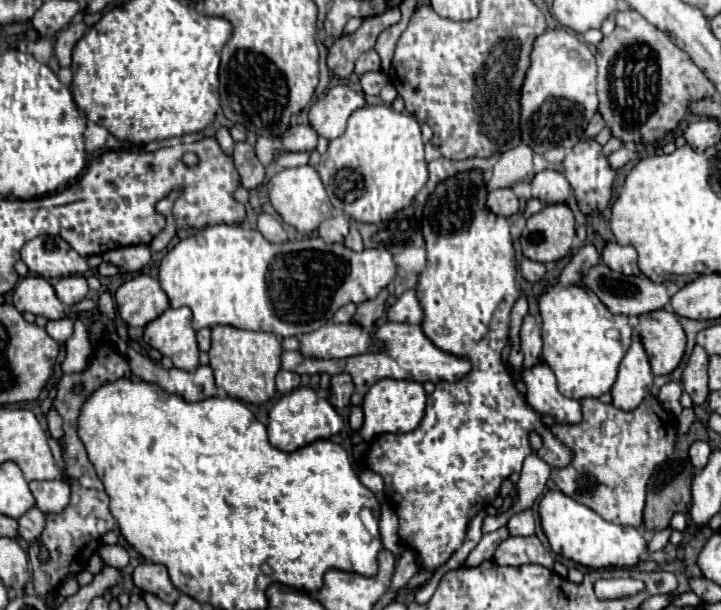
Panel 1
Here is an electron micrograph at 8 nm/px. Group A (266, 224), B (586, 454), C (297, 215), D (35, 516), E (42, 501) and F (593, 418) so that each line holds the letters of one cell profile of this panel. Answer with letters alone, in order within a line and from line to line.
A
B F
C
D
E

